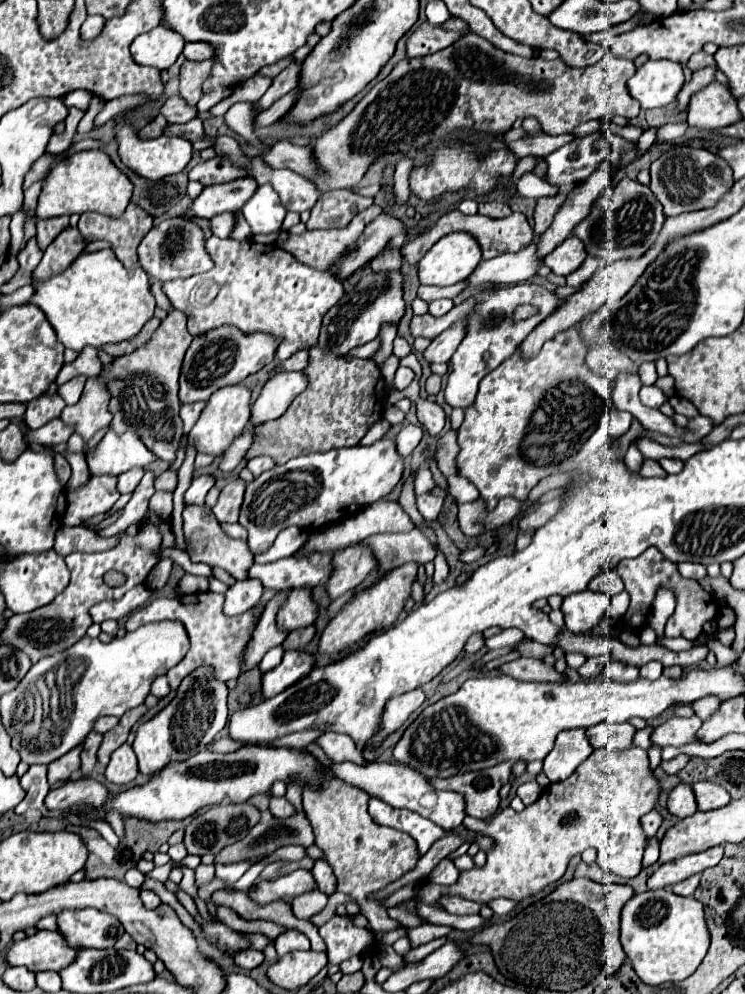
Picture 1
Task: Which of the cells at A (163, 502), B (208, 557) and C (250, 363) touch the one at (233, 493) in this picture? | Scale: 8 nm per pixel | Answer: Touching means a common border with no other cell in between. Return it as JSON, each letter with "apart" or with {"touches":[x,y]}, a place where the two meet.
{"A":"apart","B":{"touches":[215,516]},"C":"apart"}

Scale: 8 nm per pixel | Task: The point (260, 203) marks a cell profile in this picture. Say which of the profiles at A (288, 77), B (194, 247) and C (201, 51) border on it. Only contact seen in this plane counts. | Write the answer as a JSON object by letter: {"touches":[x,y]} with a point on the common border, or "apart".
{"A":"apart","B":"apart","C":"apart"}

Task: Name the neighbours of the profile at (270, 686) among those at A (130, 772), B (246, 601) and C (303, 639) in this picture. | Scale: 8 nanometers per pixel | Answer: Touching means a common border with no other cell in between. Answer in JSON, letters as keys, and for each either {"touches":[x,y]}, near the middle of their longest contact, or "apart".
{"A":"apart","B":"apart","C":{"touches":[293,649]}}

